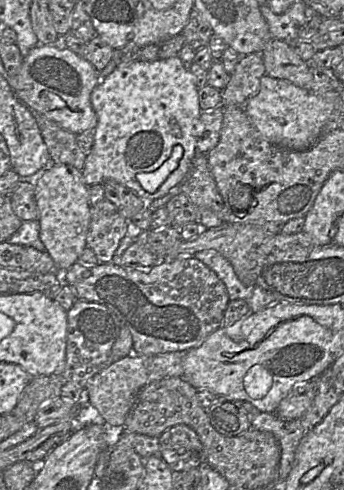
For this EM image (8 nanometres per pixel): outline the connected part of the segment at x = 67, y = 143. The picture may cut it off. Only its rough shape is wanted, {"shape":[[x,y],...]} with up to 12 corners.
{"shape":[[31,111],[50,163],[82,171],[87,153],[76,134]]}

